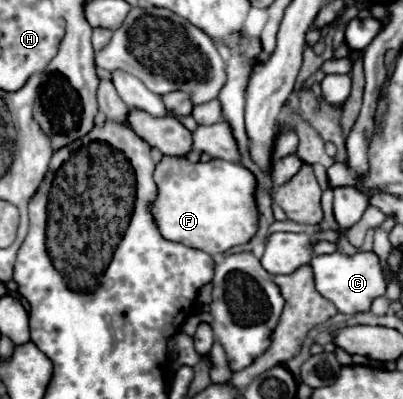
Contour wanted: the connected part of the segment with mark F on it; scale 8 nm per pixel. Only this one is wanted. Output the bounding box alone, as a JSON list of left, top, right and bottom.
[152,157,258,255]

